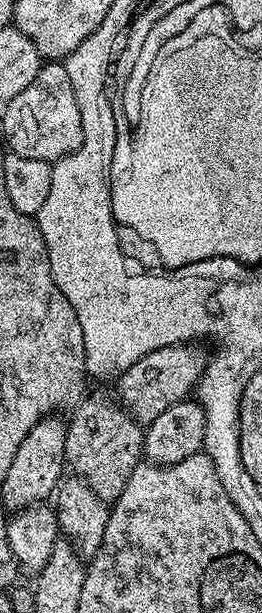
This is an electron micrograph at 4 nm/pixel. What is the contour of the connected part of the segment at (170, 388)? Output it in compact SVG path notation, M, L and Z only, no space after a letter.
M187 342L164 346L144 354L144 358L128 366L128 370L117 377L116 396L122 407L127 409L139 424L145 426L160 418L164 410L187 399L197 389L198 379L202 377L202 371L208 363L208 352L202 348L205 347Z

